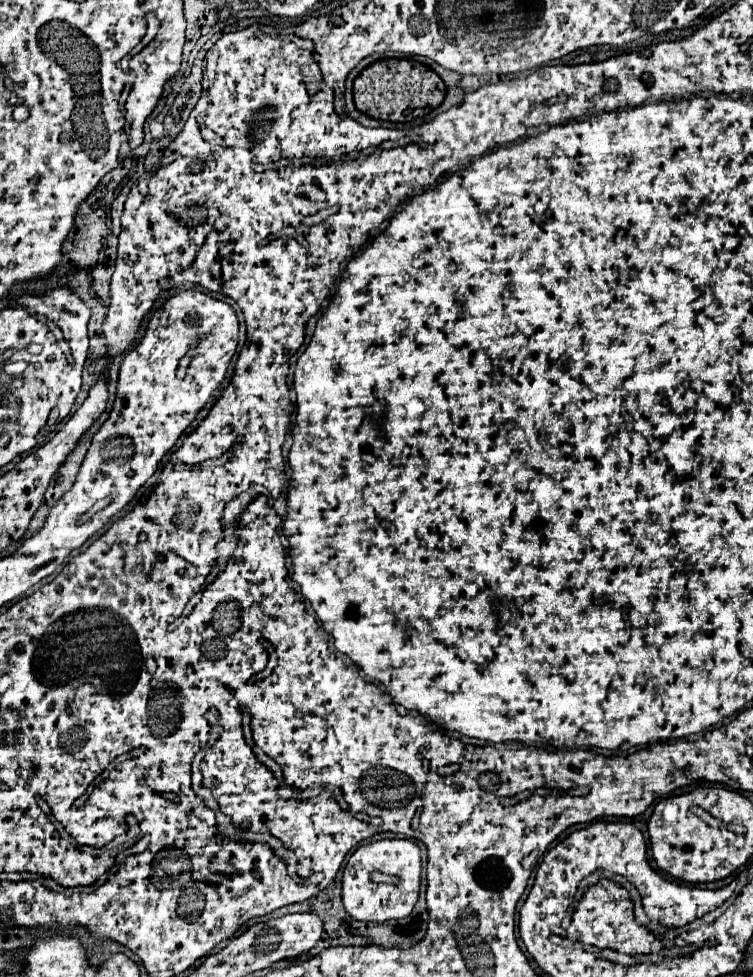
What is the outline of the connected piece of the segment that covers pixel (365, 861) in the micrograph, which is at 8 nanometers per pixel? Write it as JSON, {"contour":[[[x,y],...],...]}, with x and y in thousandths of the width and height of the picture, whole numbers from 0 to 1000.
{"contour":[[[537,858],[502,860],[478,866],[462,880],[454,899],[454,923],[459,933],[483,944],[513,944],[539,940],[558,913],[558,868]]]}

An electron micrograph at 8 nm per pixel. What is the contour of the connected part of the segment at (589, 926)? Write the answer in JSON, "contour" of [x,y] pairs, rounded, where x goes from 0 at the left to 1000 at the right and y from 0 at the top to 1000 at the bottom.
{"contour":[[[799,899],[789,907],[781,907],[773,920],[765,926],[752,955],[754,960],[773,966],[786,966],[797,972],[810,970],[810,972],[821,972],[837,979],[880,973],[876,958],[871,958],[863,948],[853,948],[842,940],[842,923],[834,911],[806,899]]]}

